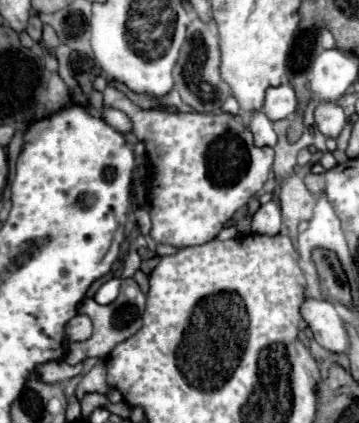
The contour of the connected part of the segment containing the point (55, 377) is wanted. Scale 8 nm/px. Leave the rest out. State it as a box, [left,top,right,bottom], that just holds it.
[38,360,82,384]

